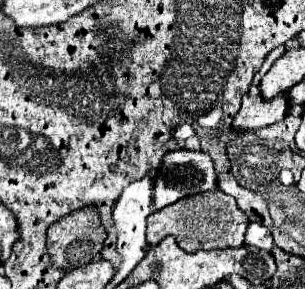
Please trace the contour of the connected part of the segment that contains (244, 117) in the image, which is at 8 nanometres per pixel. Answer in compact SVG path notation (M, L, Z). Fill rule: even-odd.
M287 93L275 99L263 99L261 95L245 95L239 113L233 119L233 129L259 129L281 121L287 115L289 97Z

